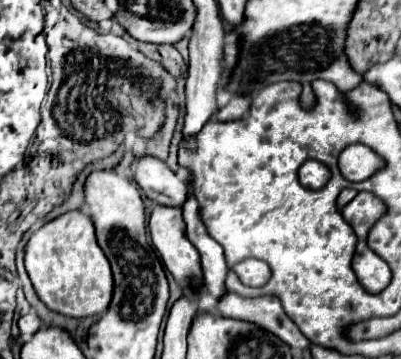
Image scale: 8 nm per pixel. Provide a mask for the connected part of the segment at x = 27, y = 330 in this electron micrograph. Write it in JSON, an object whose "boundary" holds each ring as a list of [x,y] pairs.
{"boundary":[[[30,311],[28,315],[22,315],[22,317],[18,319],[18,327],[20,327],[20,339],[24,341],[24,339],[32,337],[32,335],[40,329],[40,319],[38,319],[36,313]]]}

